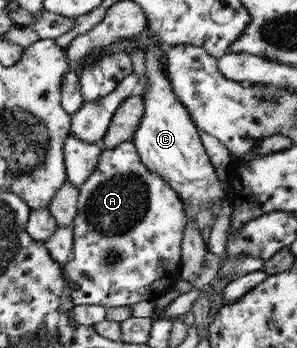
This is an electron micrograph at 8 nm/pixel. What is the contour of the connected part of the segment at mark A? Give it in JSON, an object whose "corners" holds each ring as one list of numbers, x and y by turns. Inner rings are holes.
{"corners":[[129,141,119,144,119,147,113,149,104,149,96,171,85,183,79,186,78,216,75,217,72,227,74,235,72,256,66,265,62,267,63,272,67,272,66,283,71,284,70,295,76,305,99,304,113,308,113,306,132,305,136,302,143,302,143,300,154,300,163,296,167,291,173,290,175,282,181,279,182,240,185,238,187,225,183,200,178,195,178,191,171,188,170,183,160,173,149,167,146,162,142,161,137,146,132,141]]}

